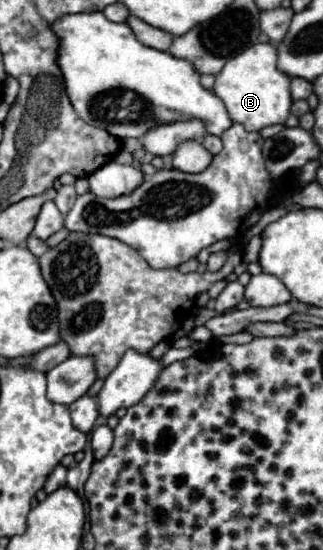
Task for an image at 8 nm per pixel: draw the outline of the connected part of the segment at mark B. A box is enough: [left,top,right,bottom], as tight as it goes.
[213,43,291,131]

